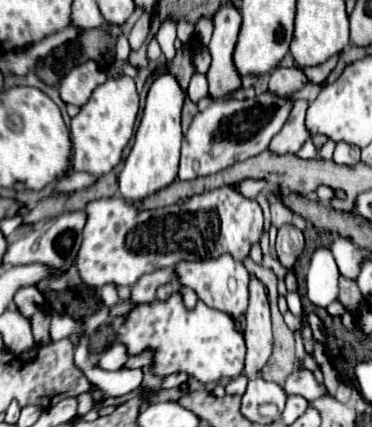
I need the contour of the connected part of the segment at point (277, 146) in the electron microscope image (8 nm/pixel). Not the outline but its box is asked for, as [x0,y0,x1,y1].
[269,99,309,155]

